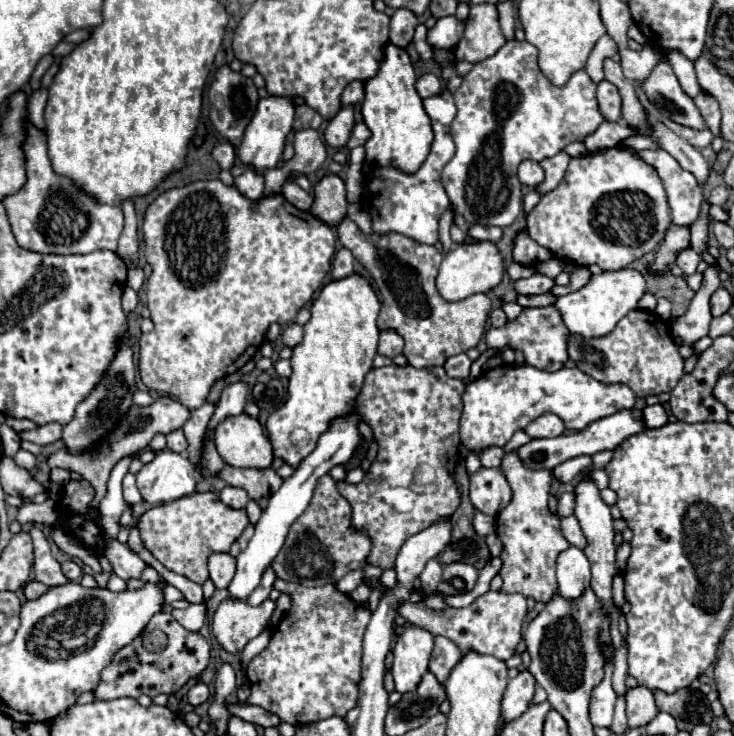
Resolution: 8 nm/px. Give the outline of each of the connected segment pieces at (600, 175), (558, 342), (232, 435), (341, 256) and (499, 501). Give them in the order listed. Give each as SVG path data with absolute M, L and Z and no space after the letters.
M610 147L570 159L558 187L528 213L528 233L558 259L616 271L656 251L670 227L670 205L658 171L628 147Z
M550 305L550 307L540 307L540 309L524 309L520 317L512 323L506 323L500 329L488 329L486 341L488 347L494 347L502 351L506 345L512 349L520 349L524 353L524 359L528 365L544 371L556 371L562 369L568 353L566 353L566 337L568 329L560 317L560 313Z
M228 417L216 427L216 449L226 465L242 469L270 469L274 461L272 445L262 425L248 417Z
M340 247L334 255L334 261L332 261L332 277L334 279L340 279L340 277L346 277L354 271L354 257L348 249Z
M482 467L470 477L470 501L478 511L486 515L498 515L498 511L510 503L510 497L510 485L506 483L500 469Z

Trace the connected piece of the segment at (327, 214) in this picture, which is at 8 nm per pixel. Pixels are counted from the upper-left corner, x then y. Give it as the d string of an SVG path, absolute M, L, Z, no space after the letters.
M326 175L314 187L314 205L310 209L312 215L320 217L326 225L338 225L346 215L346 185L338 175Z

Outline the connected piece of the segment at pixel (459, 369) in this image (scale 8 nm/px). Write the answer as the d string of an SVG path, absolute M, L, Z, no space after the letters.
M460 353L460 355L454 355L450 357L446 363L444 363L444 369L450 377L456 377L456 379L466 379L470 375L470 365L472 361L468 359L466 353Z

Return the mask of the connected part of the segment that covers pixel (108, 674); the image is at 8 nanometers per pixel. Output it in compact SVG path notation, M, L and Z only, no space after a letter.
M156 613L144 631L116 657L108 667L102 669L100 685L96 685L94 695L100 701L110 701L118 697L134 697L140 695L160 695L160 693L176 693L190 677L202 673L210 659L210 645L200 633L186 631L170 613Z

